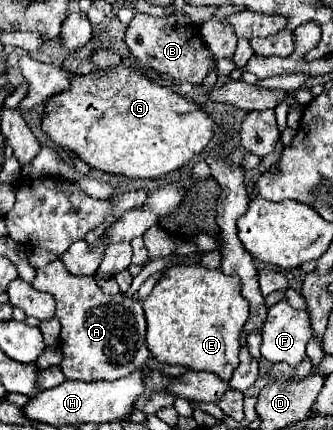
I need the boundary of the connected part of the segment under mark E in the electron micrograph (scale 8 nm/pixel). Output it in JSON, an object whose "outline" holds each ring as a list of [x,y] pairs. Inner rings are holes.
{"outline":[[[200,264],[192,266],[172,266],[158,280],[150,296],[142,302],[146,314],[146,346],[150,354],[170,366],[186,366],[190,370],[208,370],[220,380],[230,382],[232,372],[238,368],[240,334],[248,320],[248,302],[240,294],[240,280],[236,276],[226,276],[220,268],[208,270]]]}

